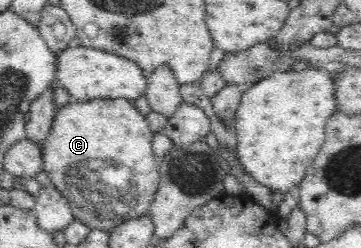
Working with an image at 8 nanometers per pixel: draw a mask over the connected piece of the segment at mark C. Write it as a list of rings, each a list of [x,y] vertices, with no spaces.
[[[96,98],[72,101],[59,108],[54,116],[51,132],[41,143],[43,170],[60,195],[67,198],[72,219],[88,225],[90,230],[110,232],[120,224],[142,217],[149,209],[159,188],[159,164],[152,150],[152,137],[146,116],[138,112],[131,100]]]

